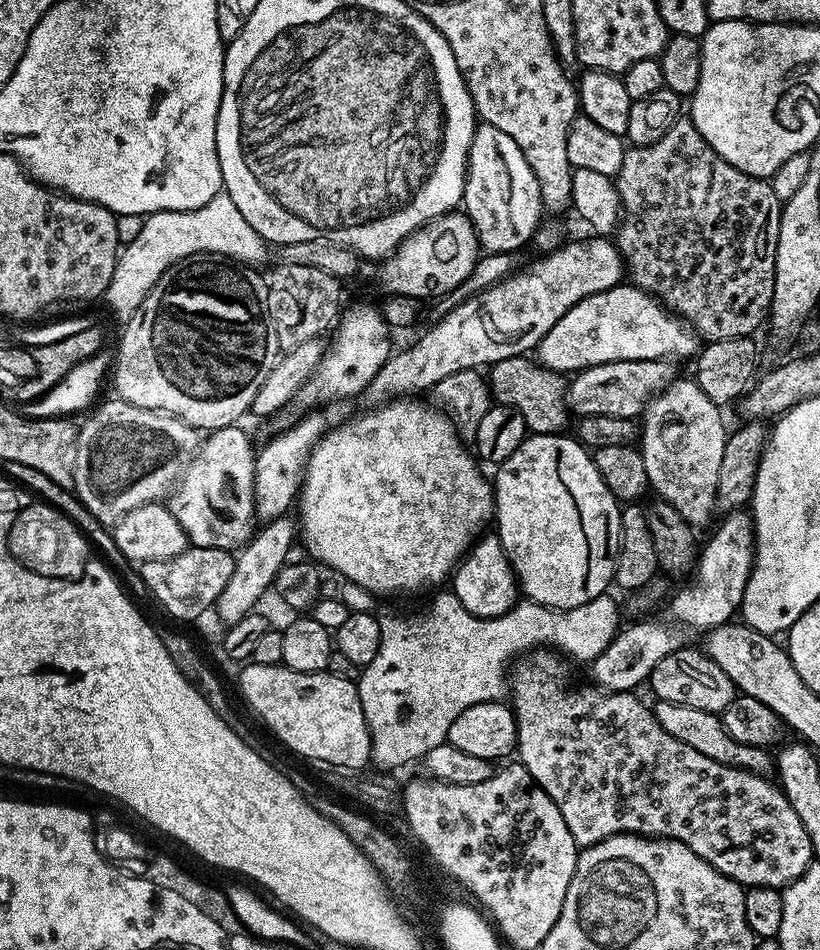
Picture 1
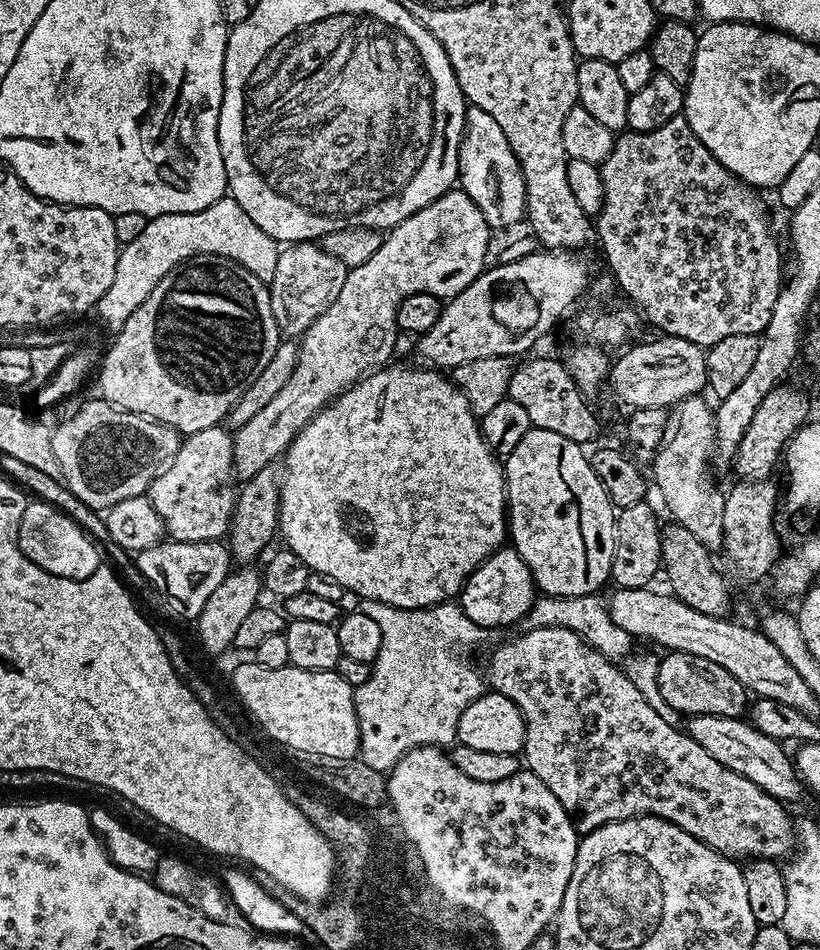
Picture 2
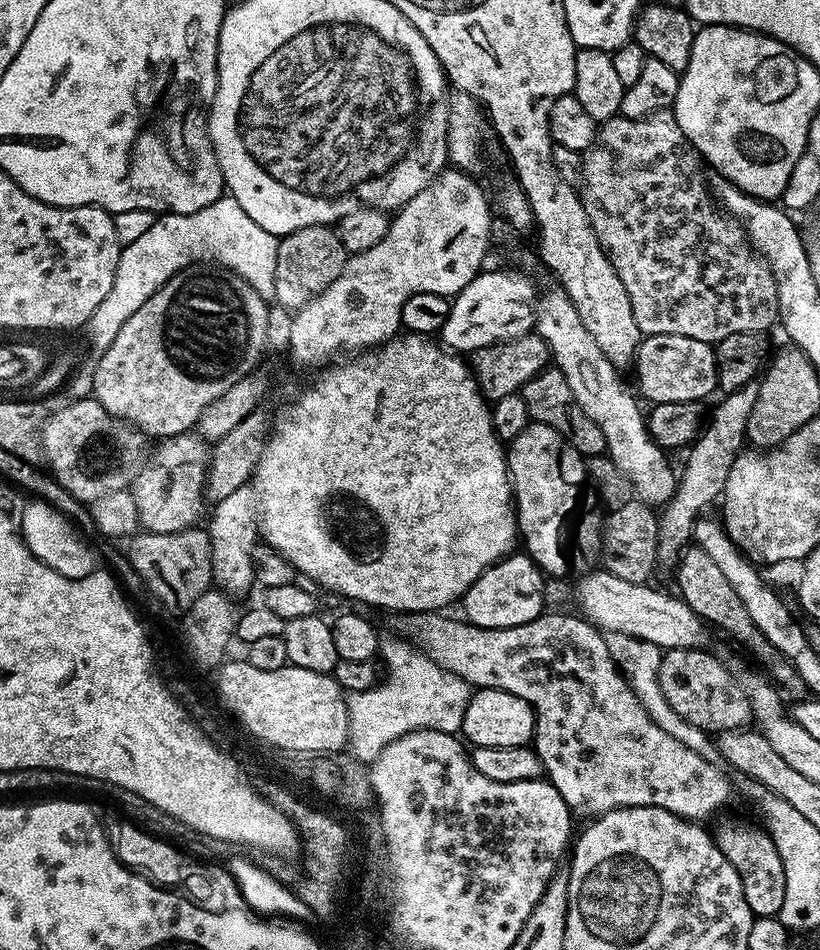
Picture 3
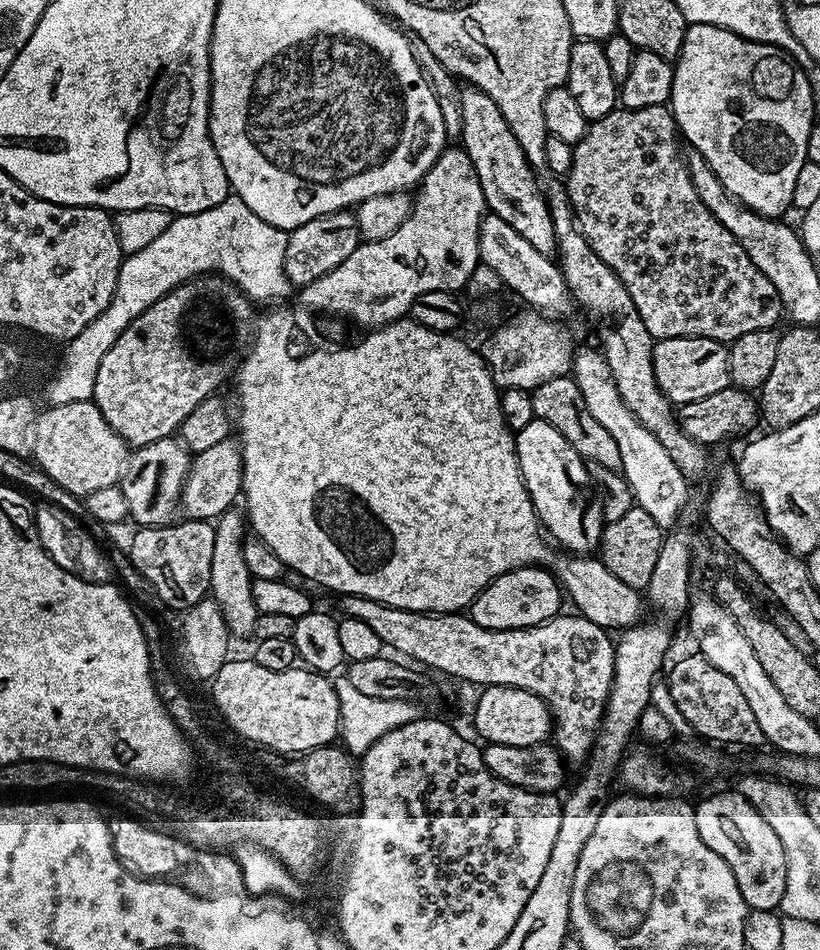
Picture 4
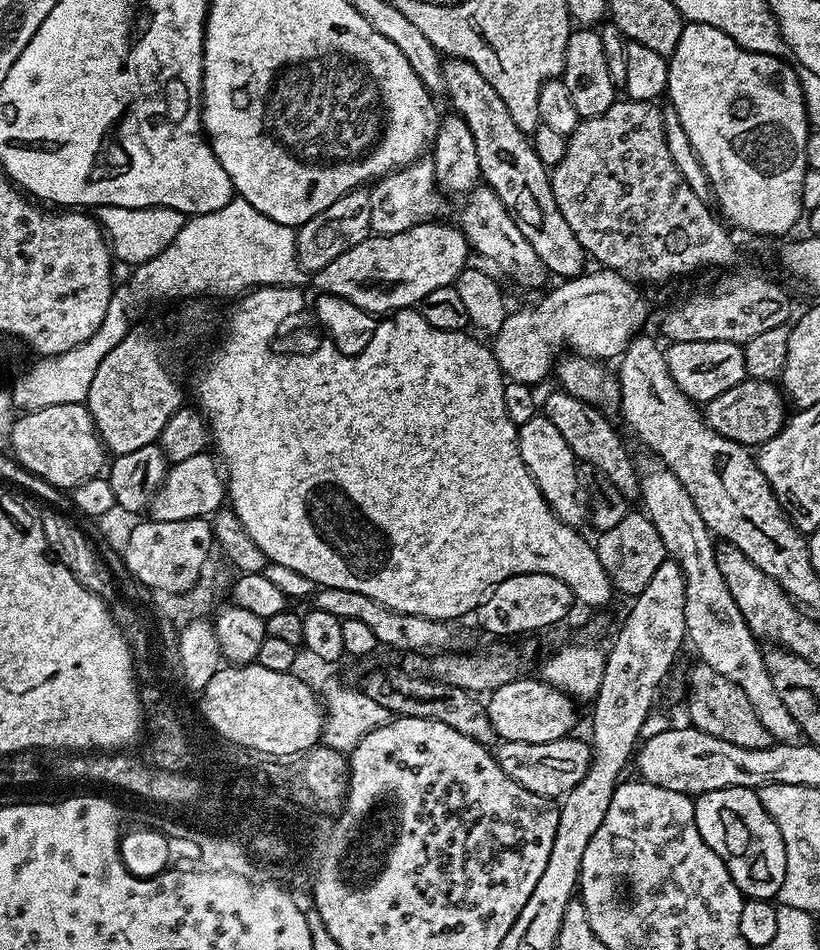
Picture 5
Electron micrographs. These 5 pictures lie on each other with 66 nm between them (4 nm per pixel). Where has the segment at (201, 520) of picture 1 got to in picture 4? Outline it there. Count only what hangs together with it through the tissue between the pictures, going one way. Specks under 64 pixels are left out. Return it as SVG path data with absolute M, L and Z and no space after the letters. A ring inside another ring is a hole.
M167 436L158 442L139 445L129 455L118 485L126 498L128 516L136 519L135 523L140 526L160 528L163 524L173 523L177 519L189 467L190 453L179 439Z

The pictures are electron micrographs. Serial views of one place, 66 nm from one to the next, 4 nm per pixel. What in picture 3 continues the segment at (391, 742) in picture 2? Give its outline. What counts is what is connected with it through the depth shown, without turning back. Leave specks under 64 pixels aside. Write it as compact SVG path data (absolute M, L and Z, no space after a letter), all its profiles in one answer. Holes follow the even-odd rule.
M385 639L382 644L382 657L392 673L385 680L383 677L375 688L349 692L344 698L348 711L347 747L365 766L371 765L390 742L414 730L459 733L466 714L470 685L452 672L439 668L425 652L407 640L395 639Z

